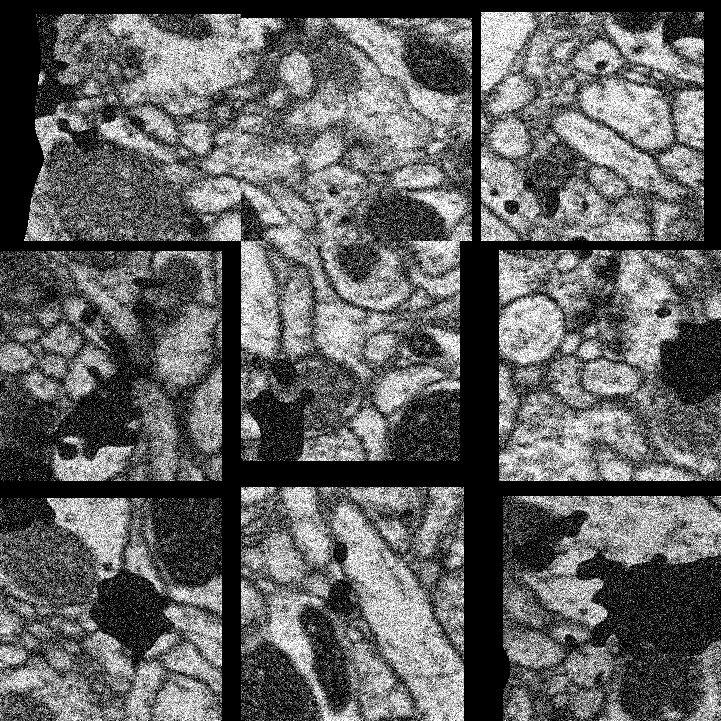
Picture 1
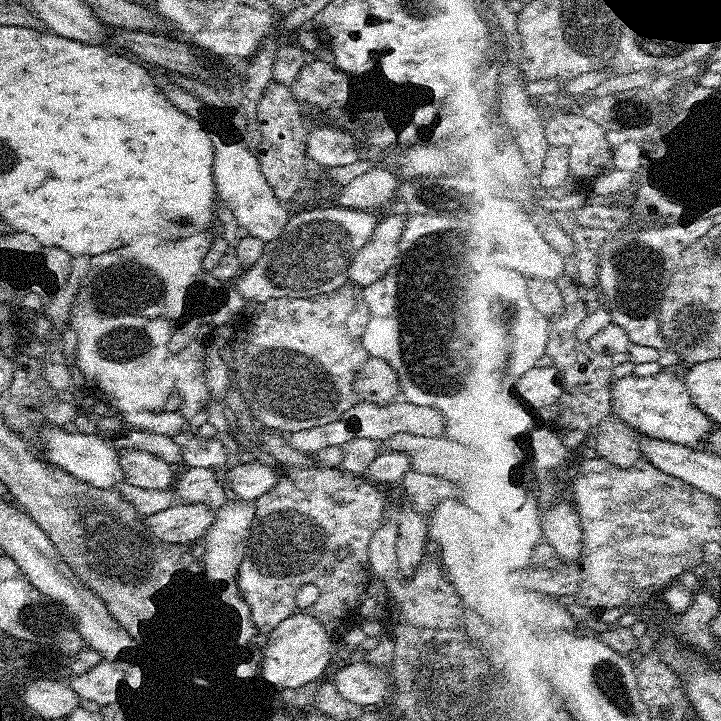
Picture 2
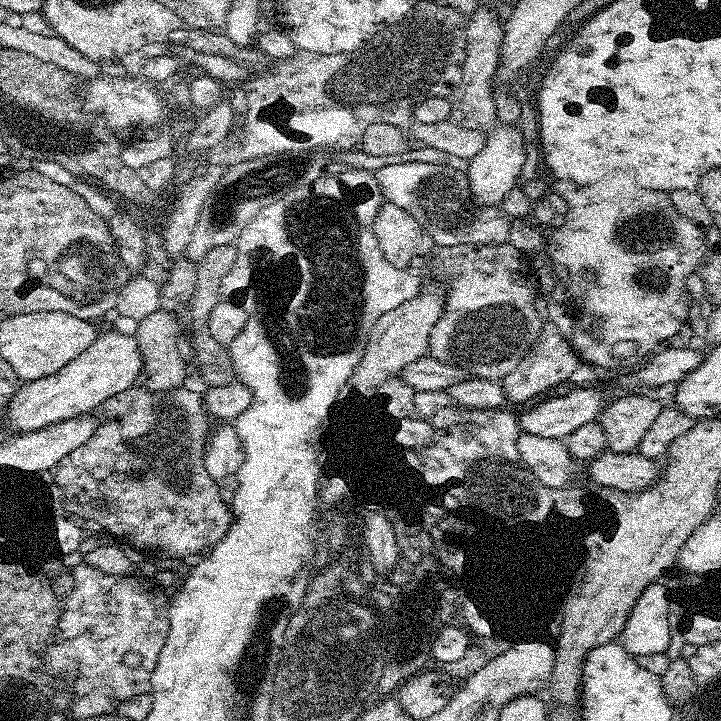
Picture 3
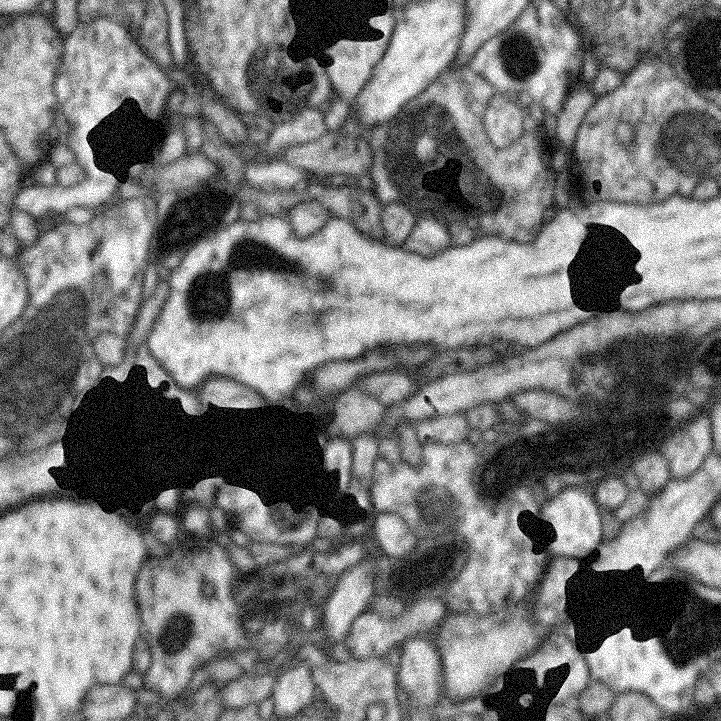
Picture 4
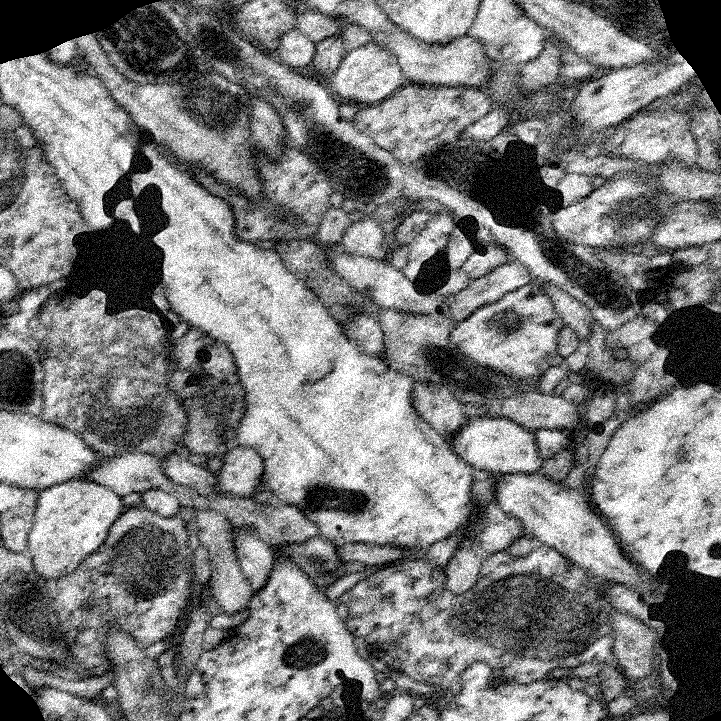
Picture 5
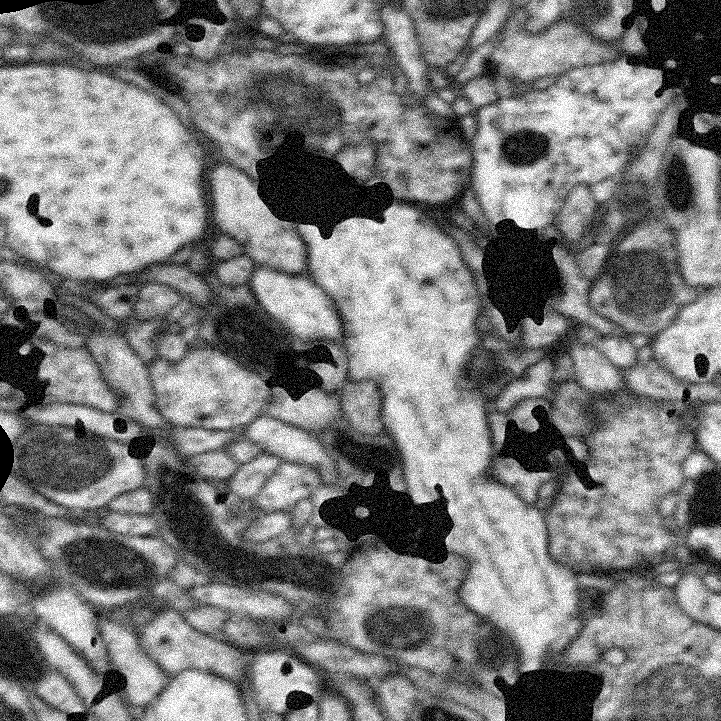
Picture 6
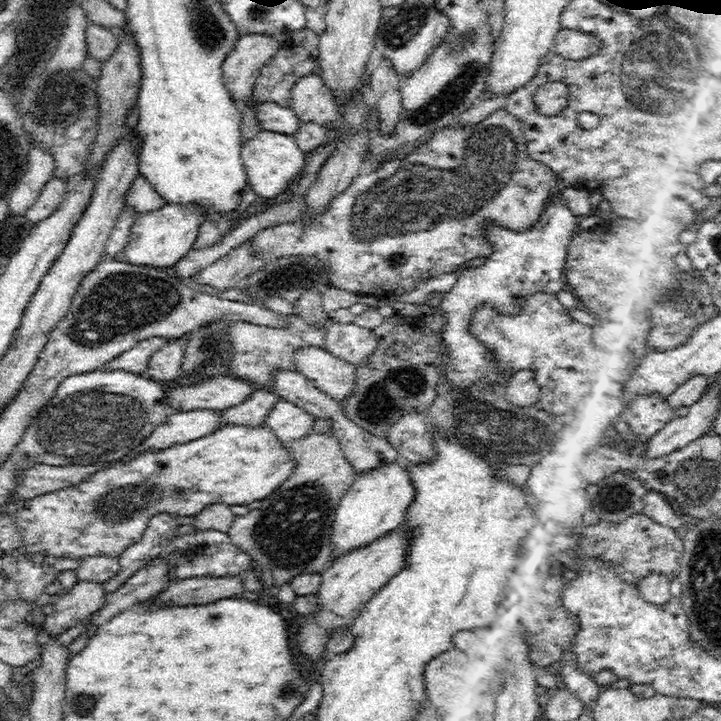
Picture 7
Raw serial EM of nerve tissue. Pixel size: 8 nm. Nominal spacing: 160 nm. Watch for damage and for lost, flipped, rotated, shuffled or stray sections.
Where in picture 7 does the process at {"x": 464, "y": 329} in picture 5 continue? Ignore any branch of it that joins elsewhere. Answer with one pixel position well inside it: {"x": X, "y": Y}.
{"x": 238, "y": 465}

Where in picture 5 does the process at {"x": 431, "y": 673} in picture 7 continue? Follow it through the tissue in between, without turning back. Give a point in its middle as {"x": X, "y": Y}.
{"x": 462, "y": 572}

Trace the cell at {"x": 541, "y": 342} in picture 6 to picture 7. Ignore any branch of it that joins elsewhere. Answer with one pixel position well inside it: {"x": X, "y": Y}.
{"x": 695, "y": 478}

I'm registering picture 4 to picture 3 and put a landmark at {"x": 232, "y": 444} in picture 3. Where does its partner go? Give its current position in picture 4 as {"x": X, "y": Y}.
{"x": 434, "y": 245}

